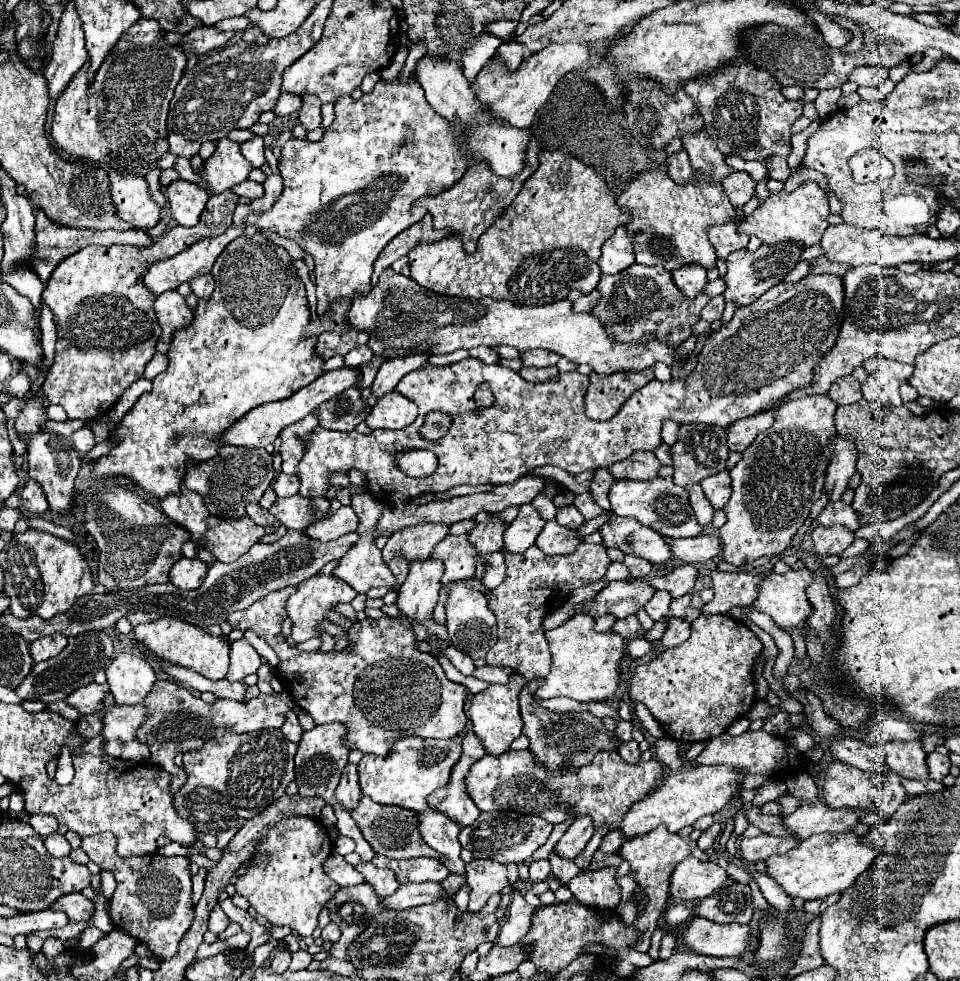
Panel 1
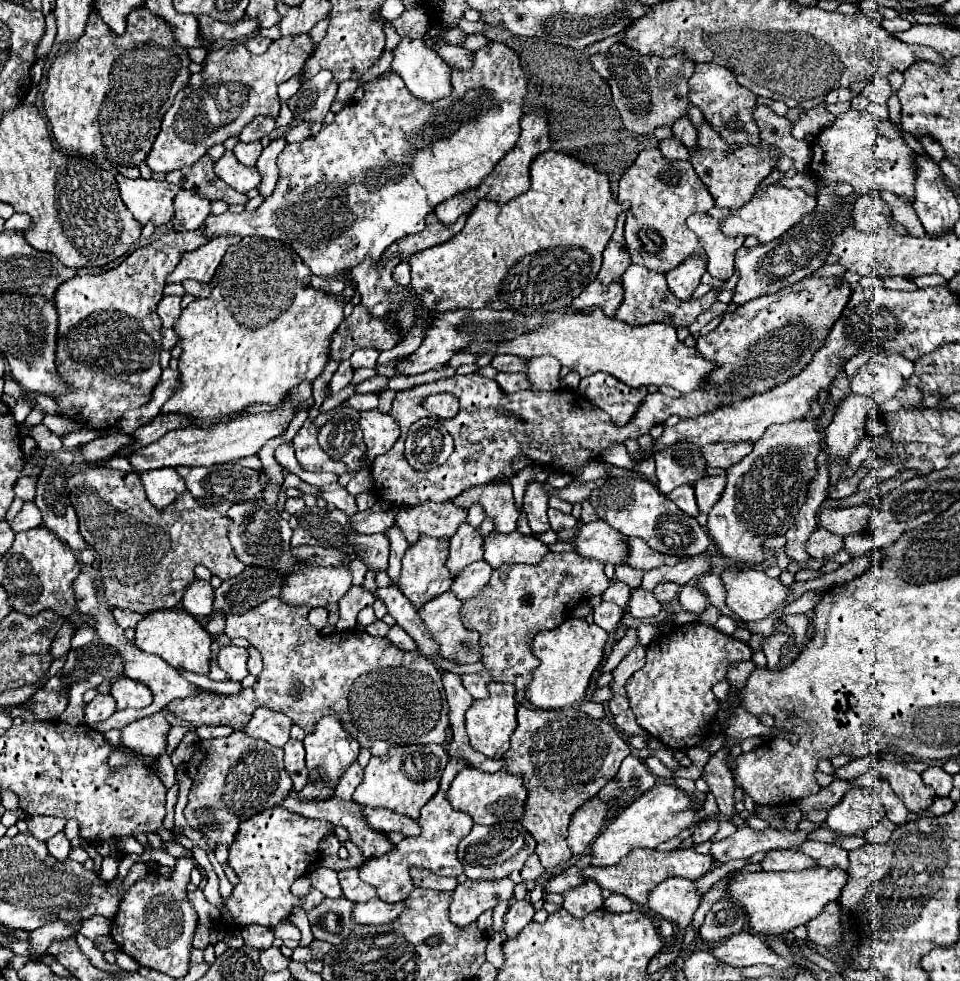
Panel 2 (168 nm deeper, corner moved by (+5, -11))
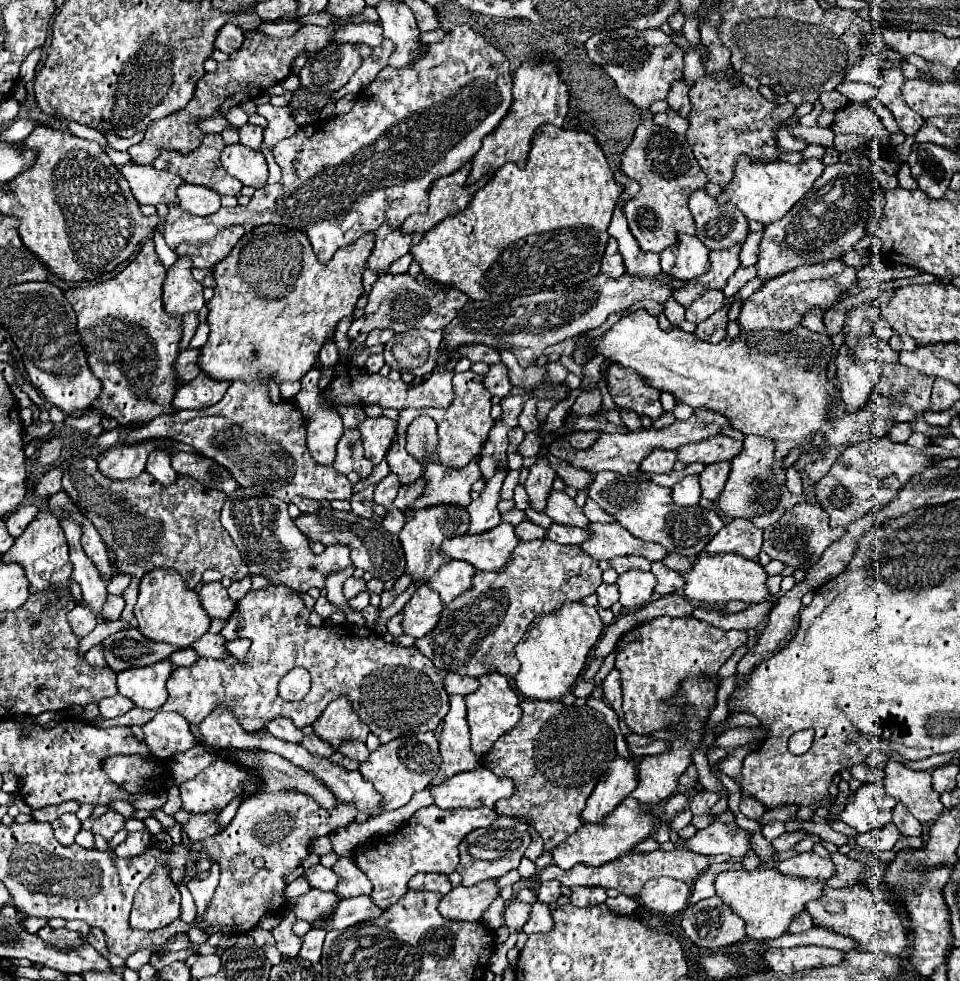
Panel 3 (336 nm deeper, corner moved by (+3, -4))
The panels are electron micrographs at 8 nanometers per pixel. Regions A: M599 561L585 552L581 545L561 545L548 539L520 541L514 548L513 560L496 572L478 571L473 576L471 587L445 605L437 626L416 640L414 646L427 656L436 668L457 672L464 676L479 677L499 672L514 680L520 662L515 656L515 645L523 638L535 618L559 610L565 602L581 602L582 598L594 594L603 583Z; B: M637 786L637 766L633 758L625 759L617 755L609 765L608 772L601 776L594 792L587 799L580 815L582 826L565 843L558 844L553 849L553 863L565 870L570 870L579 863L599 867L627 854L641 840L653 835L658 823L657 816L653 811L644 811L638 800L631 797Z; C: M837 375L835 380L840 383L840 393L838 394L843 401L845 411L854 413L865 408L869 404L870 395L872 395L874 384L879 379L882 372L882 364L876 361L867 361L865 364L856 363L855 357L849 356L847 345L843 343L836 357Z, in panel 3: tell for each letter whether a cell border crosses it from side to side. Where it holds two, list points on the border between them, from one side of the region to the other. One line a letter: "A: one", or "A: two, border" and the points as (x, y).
A: one
B: two, border (630, 796), (627, 796), (600, 823), (582, 824)
C: one

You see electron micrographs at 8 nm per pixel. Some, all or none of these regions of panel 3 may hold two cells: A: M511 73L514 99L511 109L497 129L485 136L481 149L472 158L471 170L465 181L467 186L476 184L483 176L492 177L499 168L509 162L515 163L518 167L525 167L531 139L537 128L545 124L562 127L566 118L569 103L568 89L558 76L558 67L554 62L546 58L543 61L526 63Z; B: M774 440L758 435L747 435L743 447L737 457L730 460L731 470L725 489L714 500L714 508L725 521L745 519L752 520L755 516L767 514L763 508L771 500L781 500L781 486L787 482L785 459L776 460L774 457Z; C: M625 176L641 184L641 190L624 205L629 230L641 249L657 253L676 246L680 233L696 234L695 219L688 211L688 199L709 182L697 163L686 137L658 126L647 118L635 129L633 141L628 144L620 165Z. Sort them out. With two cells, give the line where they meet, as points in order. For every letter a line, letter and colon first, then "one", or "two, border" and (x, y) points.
A: one
B: one
C: one

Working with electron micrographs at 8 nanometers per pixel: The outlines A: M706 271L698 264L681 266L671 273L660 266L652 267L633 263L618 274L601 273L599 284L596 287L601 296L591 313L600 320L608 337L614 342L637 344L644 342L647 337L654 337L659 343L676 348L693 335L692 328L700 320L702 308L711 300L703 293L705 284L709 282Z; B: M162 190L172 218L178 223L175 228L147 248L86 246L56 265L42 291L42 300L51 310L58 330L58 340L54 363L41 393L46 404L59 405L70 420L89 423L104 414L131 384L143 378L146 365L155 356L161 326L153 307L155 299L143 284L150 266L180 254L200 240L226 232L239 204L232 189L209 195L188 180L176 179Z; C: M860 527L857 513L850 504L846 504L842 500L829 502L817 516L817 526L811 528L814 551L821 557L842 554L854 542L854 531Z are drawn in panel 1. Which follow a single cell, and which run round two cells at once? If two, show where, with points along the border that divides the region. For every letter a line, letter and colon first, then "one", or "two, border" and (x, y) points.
A: two, border (671, 273), (673, 282), (688, 299), (693, 299), (699, 293), (702, 293)
B: two, border (210, 195), (201, 211), (199, 219), (194, 225), (178, 225)
C: two, border (817, 525), (827, 527), (840, 524), (853, 532)

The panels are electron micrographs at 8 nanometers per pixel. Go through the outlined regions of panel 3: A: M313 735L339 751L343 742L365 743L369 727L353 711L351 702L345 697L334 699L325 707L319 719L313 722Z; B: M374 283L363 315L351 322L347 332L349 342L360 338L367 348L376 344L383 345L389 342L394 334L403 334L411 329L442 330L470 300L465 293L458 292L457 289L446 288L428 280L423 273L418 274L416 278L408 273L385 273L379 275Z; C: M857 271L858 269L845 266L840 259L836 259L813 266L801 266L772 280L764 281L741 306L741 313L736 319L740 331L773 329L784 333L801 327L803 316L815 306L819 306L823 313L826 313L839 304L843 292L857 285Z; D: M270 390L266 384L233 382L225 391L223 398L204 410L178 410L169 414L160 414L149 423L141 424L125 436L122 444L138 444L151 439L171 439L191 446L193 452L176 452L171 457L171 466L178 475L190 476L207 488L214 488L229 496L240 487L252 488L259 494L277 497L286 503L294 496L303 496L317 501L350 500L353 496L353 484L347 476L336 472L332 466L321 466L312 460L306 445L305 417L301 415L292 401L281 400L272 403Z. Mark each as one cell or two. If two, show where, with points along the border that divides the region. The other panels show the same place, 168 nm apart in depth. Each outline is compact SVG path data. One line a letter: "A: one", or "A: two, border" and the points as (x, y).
A: one
B: two, border (394, 333), (387, 328), (375, 328), (362, 338)
C: one
D: two, border (195, 453), (198, 452), (206, 455), (220, 463), (230, 473), (239, 487)

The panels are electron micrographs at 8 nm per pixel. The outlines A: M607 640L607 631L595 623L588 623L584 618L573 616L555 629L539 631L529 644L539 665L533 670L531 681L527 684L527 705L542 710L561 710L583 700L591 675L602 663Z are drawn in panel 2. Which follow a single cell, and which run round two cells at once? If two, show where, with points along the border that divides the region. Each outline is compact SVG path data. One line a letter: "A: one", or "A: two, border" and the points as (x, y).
A: one

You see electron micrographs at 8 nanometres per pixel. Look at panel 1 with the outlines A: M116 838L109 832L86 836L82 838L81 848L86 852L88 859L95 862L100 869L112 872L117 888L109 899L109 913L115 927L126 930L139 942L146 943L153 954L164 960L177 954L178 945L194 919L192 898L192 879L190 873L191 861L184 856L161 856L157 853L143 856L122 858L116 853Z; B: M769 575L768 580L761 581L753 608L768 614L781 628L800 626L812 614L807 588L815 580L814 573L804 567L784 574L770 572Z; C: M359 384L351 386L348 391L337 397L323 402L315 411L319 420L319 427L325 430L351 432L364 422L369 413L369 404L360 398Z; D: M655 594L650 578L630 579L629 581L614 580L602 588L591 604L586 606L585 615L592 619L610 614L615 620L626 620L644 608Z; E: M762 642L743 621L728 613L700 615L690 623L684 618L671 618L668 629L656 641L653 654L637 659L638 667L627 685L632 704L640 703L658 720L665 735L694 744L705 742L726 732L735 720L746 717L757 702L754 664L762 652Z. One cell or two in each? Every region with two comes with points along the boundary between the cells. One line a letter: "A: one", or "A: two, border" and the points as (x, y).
A: one
B: one
C: one
D: one
E: two, border (691, 623), (690, 633), (685, 640), (664, 649), (649, 661), (638, 665)

